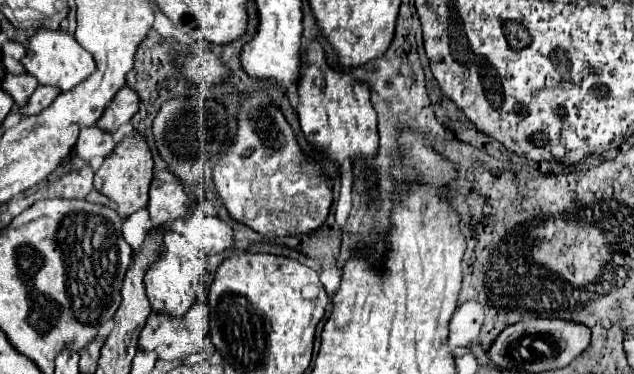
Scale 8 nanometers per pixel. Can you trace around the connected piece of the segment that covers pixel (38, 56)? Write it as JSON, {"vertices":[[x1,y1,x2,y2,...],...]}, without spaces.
{"vertices":[[38,29,38,33,30,37,30,45,22,59,22,65,28,75,38,79,38,85,58,87,60,93,72,91,76,85,80,85,88,75,96,71,92,55,76,43,74,35,62,31,48,31,48,29]]}

